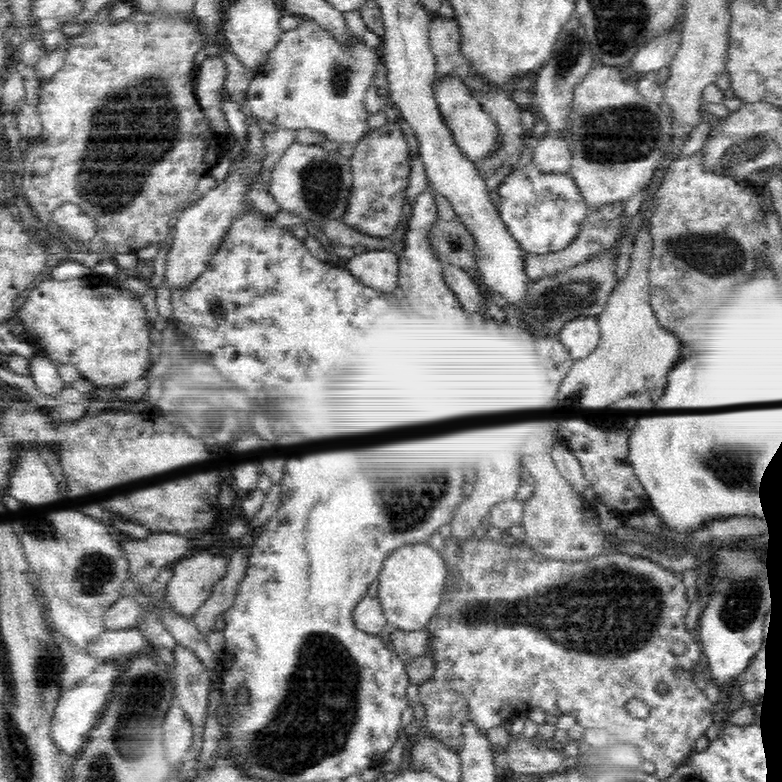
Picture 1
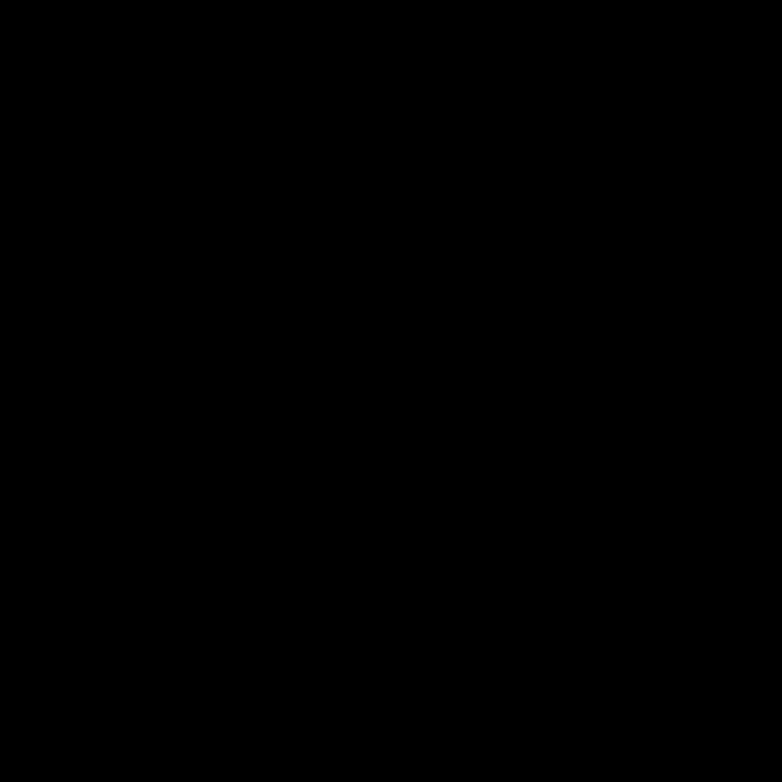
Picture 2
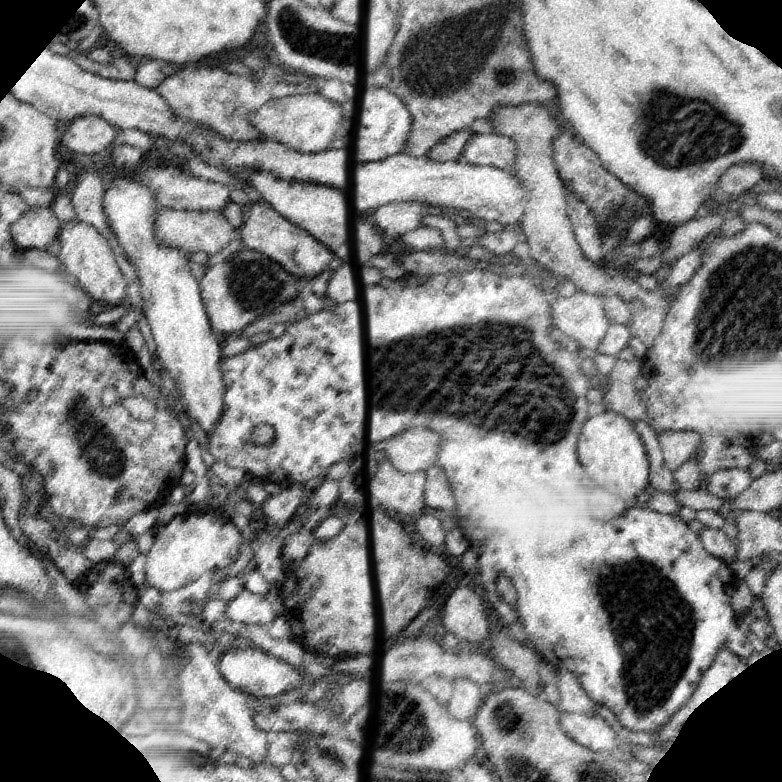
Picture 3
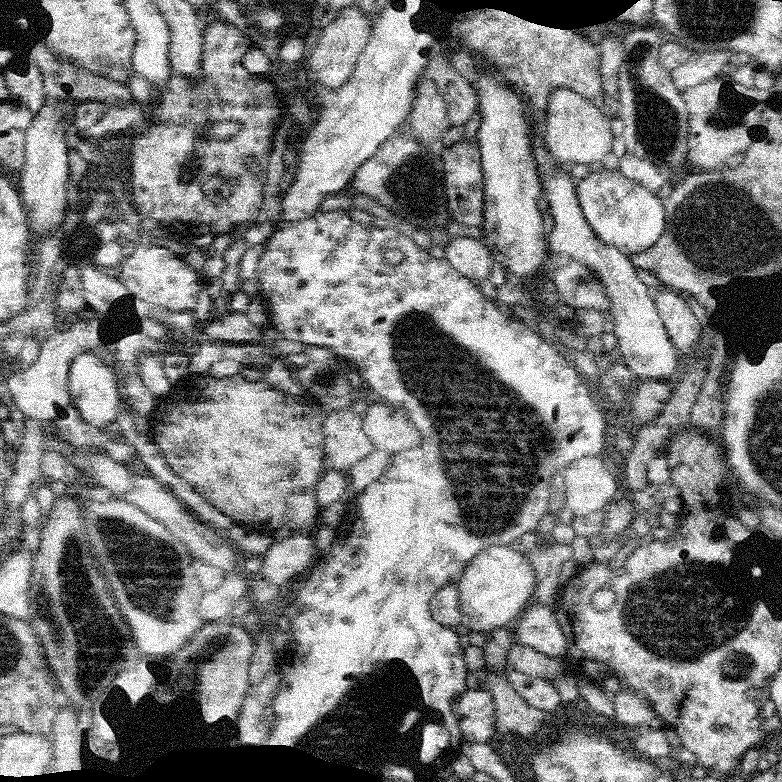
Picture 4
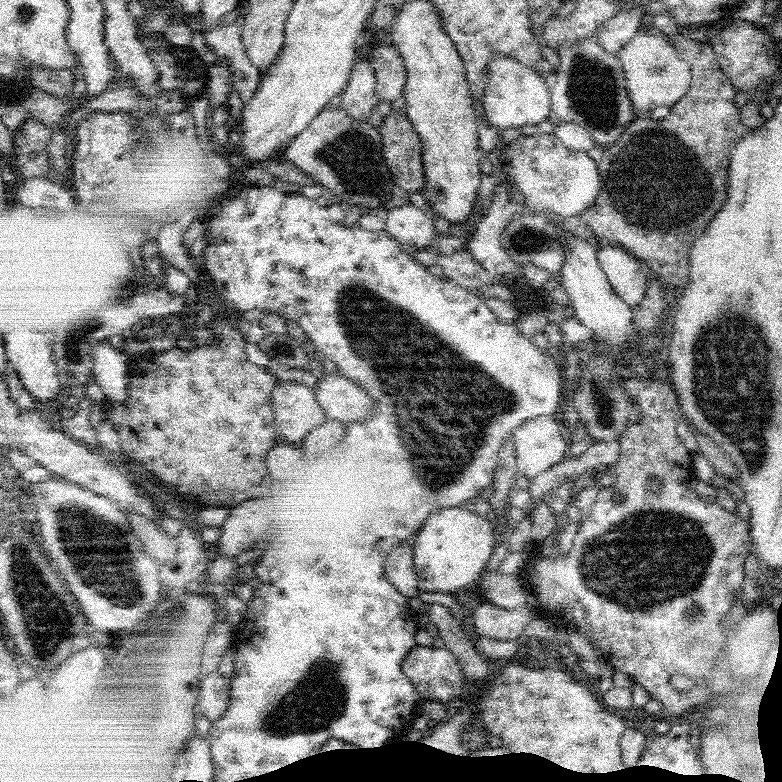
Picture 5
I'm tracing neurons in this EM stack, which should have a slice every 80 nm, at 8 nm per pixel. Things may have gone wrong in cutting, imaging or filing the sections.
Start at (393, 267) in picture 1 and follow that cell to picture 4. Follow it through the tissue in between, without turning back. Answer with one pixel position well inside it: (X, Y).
(469, 256)

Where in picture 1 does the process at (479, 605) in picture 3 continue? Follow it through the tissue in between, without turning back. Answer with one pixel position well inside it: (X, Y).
(193, 578)

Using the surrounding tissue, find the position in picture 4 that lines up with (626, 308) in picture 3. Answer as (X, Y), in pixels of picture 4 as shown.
(616, 513)

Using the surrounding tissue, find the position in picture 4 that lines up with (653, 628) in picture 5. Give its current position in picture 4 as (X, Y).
(698, 678)

